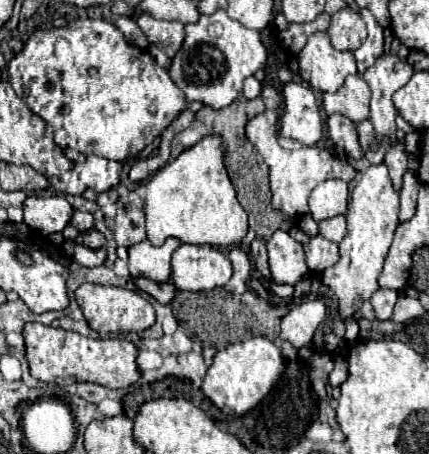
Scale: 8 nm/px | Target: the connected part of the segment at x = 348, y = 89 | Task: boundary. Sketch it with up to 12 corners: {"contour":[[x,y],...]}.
{"contour":[[361,74],[323,94],[327,114],[369,118],[371,90]]}

